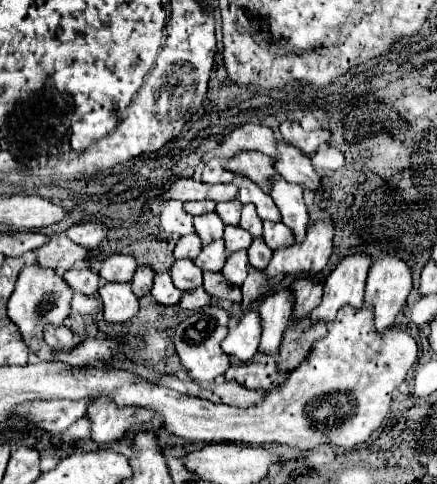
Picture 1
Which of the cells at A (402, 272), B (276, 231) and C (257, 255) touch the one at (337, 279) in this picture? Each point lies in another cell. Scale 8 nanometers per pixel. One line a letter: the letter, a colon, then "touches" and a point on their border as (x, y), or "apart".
A: touches (365, 283)
B: apart
C: apart

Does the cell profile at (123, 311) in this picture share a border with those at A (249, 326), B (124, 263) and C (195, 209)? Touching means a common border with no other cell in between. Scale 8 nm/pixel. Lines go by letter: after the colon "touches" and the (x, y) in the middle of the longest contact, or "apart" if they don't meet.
A: apart
B: touches (115, 281)
C: apart

